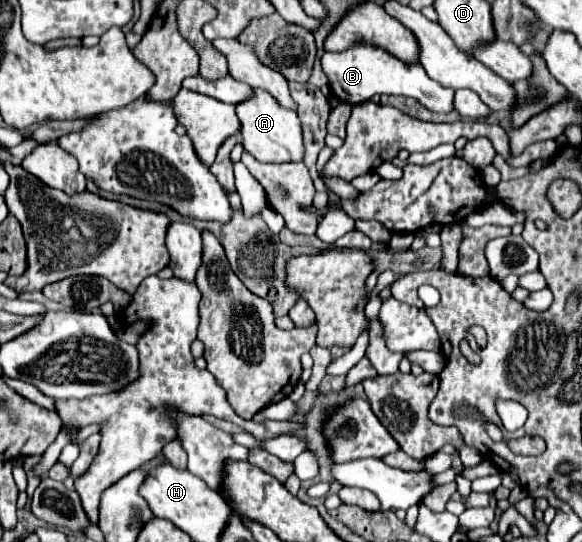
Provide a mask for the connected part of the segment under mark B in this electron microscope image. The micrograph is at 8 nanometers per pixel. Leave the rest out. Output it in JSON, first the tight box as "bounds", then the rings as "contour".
{"bounds":[322,44,454,114],"contour":[[[356,44],[346,52],[334,54],[326,52],[322,56],[322,68],[328,76],[332,94],[346,104],[360,104],[370,100],[374,94],[400,94],[418,100],[432,114],[448,114],[454,110],[454,90],[440,86],[432,78],[428,78],[426,70],[420,64],[404,64],[392,54],[378,50],[370,44]]]}

